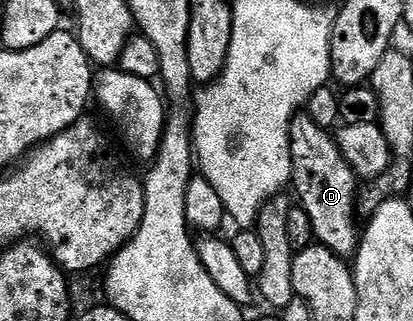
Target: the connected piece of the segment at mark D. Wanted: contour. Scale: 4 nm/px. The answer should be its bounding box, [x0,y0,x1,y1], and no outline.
[290,115,361,259]

